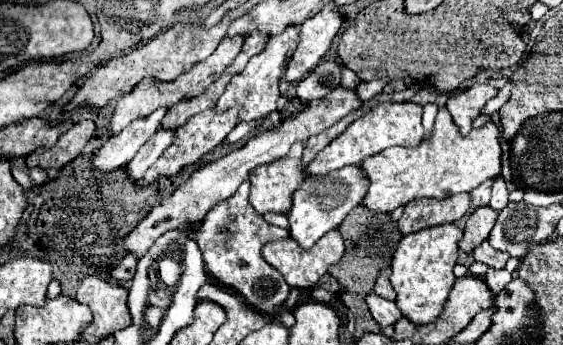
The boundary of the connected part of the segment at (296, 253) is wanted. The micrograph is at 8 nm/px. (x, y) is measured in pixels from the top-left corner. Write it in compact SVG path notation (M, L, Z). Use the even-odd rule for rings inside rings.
M338 229L326 233L326 237L322 237L318 241L318 245L314 245L312 249L302 249L292 237L286 237L286 239L278 239L278 241L270 241L264 245L262 249L262 257L276 269L282 271L286 283L290 283L292 287L300 287L300 289L308 289L308 287L314 287L318 283L318 279L332 267L336 265L342 255L344 255L344 239L340 235Z

